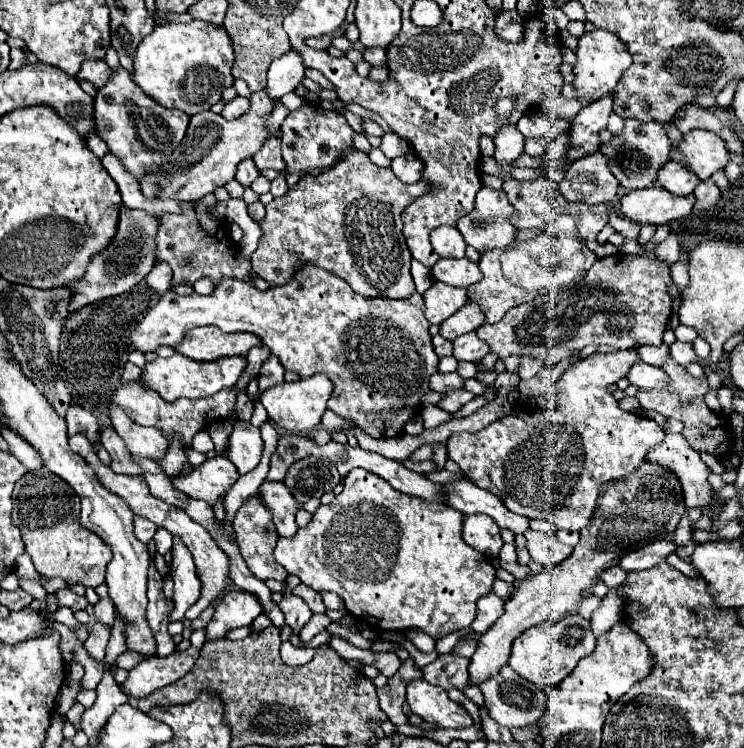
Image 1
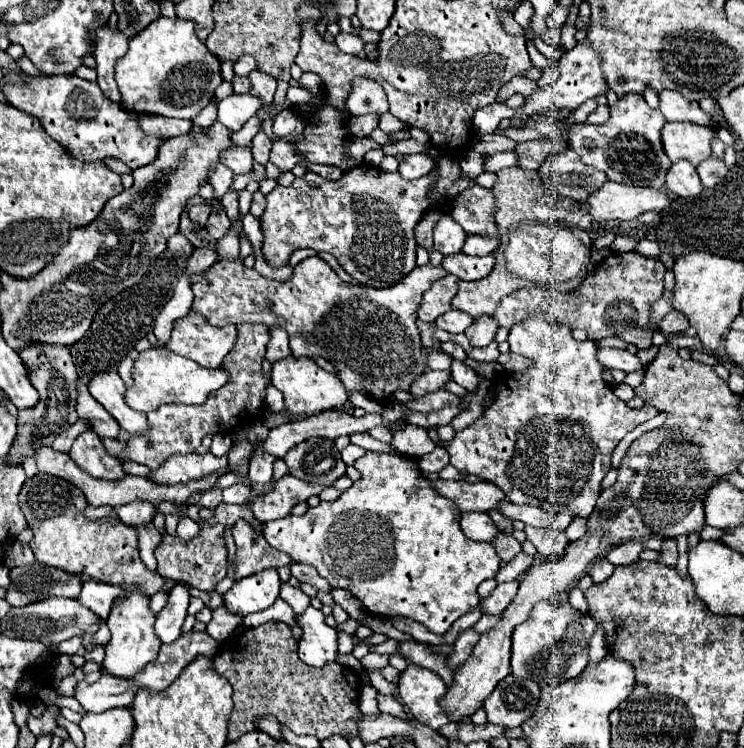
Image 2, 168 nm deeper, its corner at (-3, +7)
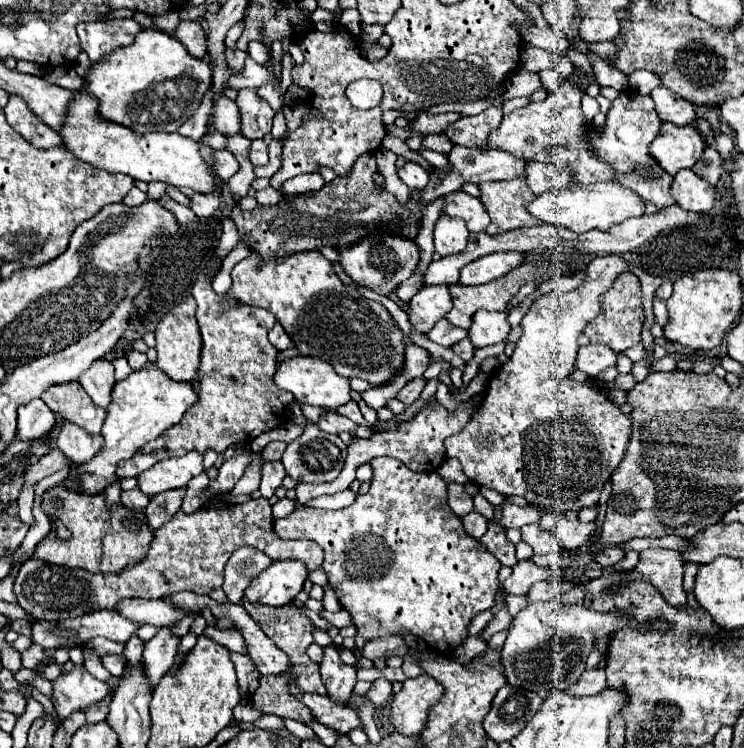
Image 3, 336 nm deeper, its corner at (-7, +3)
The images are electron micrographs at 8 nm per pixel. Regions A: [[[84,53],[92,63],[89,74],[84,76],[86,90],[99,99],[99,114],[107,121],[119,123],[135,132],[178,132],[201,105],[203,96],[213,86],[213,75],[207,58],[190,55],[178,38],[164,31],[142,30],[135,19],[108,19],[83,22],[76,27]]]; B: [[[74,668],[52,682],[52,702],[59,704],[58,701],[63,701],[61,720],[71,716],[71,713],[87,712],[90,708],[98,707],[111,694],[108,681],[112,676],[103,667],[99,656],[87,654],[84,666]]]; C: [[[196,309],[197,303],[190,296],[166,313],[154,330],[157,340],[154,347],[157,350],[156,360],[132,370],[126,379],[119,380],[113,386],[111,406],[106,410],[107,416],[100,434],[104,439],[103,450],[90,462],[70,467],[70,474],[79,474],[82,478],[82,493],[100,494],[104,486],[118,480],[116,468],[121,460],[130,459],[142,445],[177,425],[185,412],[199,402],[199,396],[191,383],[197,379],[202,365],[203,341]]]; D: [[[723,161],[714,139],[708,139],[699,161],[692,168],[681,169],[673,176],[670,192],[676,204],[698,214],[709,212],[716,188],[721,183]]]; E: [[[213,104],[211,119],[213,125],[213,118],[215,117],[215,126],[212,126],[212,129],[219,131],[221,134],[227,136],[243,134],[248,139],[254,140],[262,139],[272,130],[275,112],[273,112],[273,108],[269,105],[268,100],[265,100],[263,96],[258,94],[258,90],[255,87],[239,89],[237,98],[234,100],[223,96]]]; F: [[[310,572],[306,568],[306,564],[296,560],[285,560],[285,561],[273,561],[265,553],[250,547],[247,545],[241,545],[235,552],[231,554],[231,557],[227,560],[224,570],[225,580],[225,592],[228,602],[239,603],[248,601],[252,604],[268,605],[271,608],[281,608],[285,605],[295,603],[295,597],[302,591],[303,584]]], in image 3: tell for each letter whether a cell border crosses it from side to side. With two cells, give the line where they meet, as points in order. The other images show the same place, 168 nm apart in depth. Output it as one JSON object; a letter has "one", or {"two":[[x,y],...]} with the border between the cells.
{"A":{"two":[[141,29],[130,44],[113,50],[102,61],[92,64]]},"B":{"two":[[83,666],[93,676],[107,682]]},"C":{"two":[[155,361],[172,378],[188,380],[190,382]]},"D":{"two":[[691,169],[704,179],[716,187]]},"E":{"two":[[234,99],[241,112],[242,133]]},"F":{"two":[[273,562],[244,589],[242,599]]}}

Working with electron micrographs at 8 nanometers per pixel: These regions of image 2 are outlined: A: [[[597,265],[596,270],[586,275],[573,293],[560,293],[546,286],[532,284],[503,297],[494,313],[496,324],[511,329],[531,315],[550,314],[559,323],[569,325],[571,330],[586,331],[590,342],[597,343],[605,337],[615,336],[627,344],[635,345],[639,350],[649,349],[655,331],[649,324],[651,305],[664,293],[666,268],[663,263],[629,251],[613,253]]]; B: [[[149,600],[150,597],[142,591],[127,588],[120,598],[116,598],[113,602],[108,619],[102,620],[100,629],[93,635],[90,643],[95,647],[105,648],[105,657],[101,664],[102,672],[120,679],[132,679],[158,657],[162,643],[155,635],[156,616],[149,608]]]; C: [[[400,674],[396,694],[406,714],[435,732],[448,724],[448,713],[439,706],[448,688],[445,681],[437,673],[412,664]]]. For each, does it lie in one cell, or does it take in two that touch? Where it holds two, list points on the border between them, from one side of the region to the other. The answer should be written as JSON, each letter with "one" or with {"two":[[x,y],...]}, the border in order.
{"A":"one","B":{"two":[[106,620],[105,623],[110,638],[105,647]]},"C":"one"}

